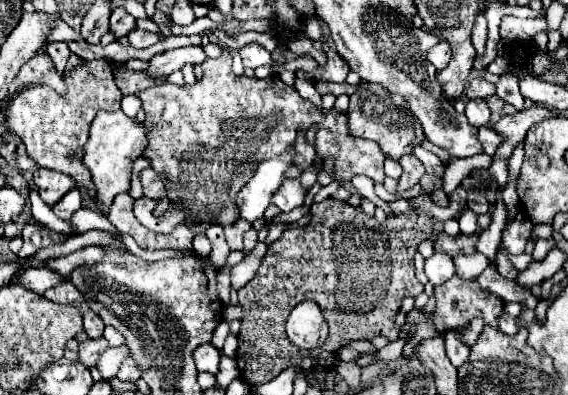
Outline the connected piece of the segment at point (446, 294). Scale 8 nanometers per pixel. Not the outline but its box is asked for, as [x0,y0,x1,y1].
[433,276,503,332]

